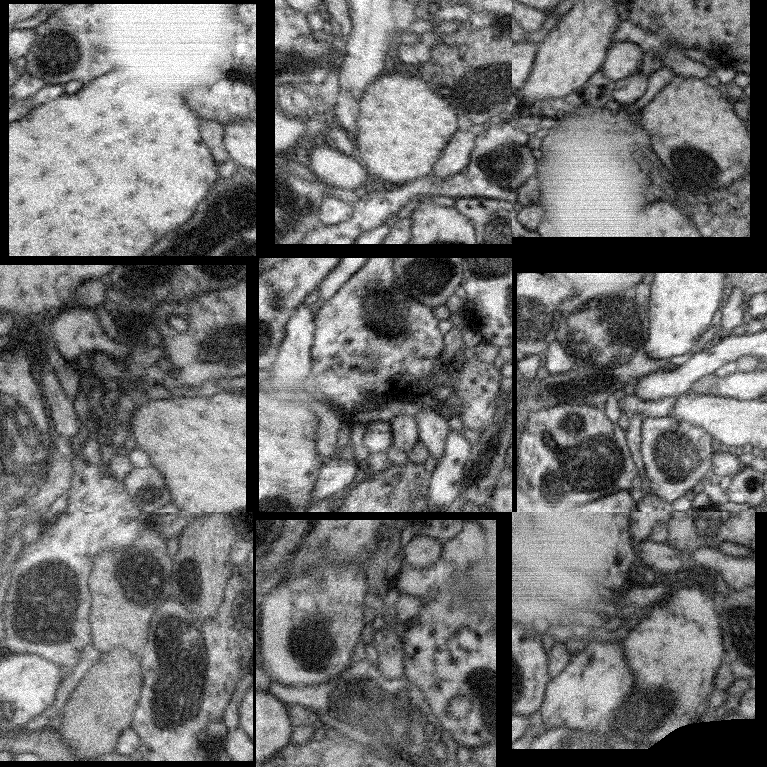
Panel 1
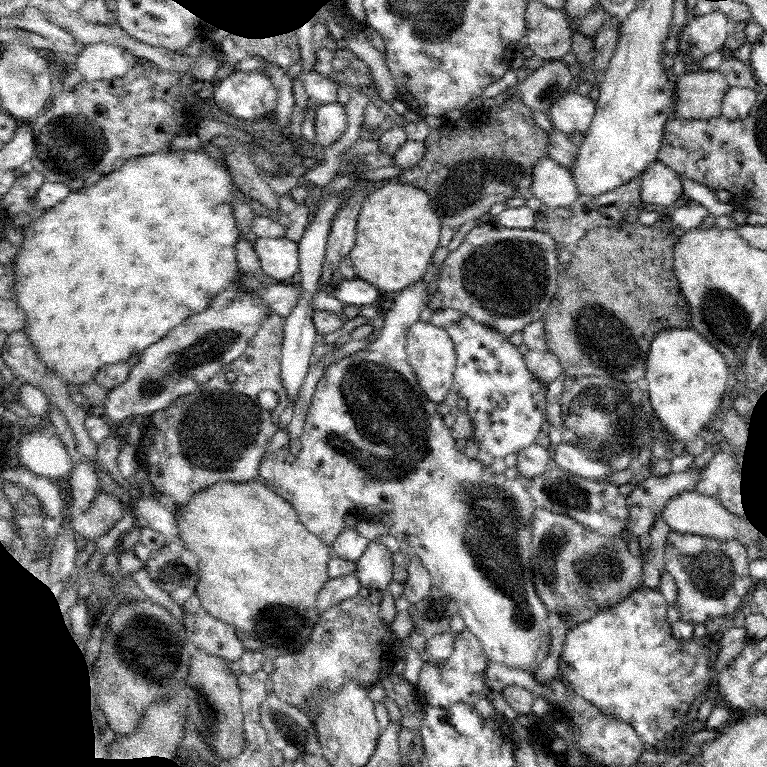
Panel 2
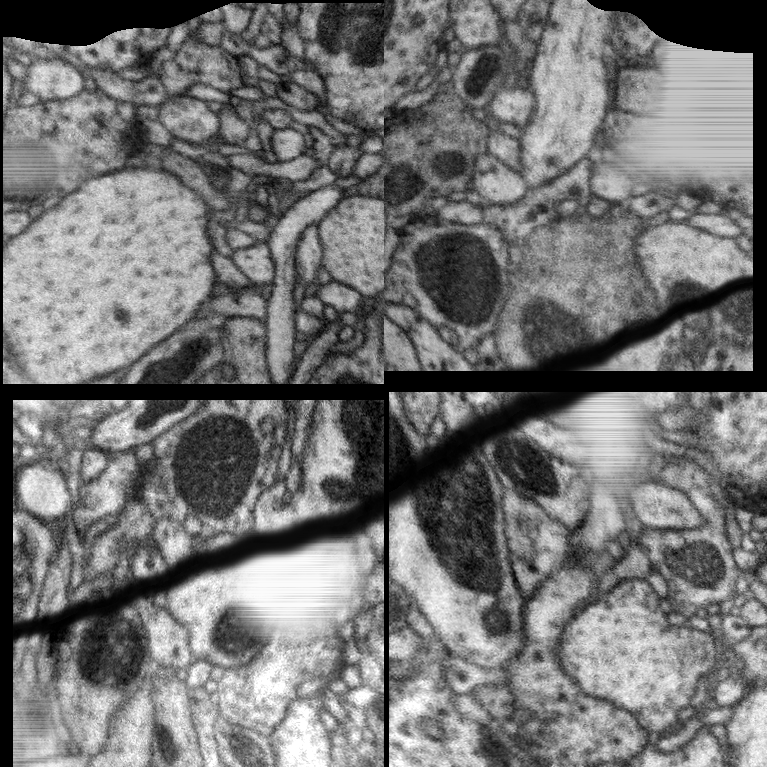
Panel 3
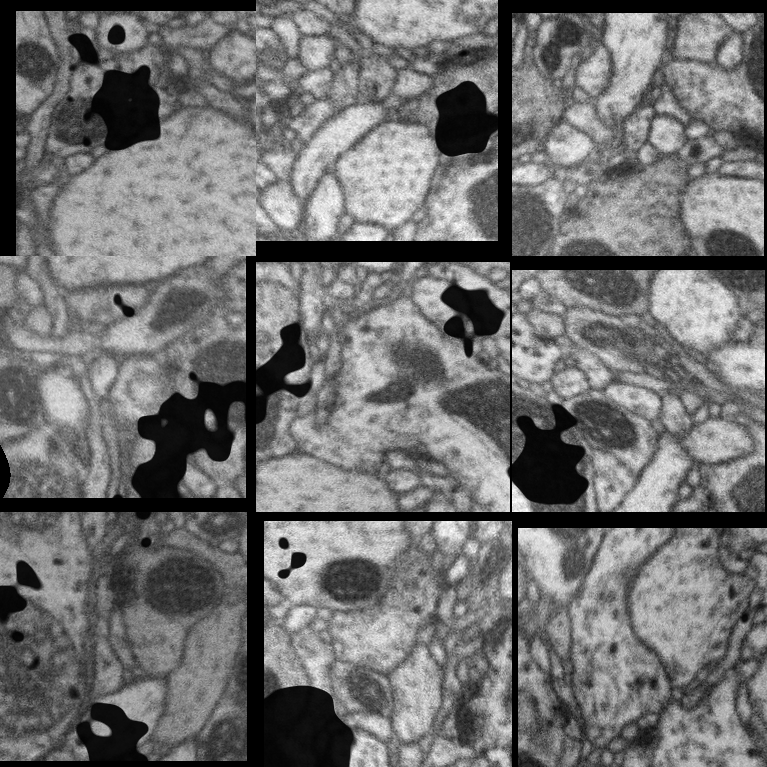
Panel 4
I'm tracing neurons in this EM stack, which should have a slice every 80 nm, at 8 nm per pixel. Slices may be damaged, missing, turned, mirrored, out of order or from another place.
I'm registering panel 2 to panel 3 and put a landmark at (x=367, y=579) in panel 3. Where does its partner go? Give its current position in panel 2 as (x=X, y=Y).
(x=404, y=587)

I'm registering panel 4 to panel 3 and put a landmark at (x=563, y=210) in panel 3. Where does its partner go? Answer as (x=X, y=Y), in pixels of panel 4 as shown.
(x=618, y=162)

